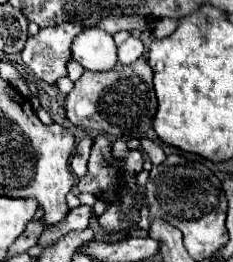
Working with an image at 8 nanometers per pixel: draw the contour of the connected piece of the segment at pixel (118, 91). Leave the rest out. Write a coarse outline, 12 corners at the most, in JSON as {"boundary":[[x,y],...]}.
{"boundary":[[140,57],[84,71],[66,117],[114,139],[138,139],[156,115]]}

